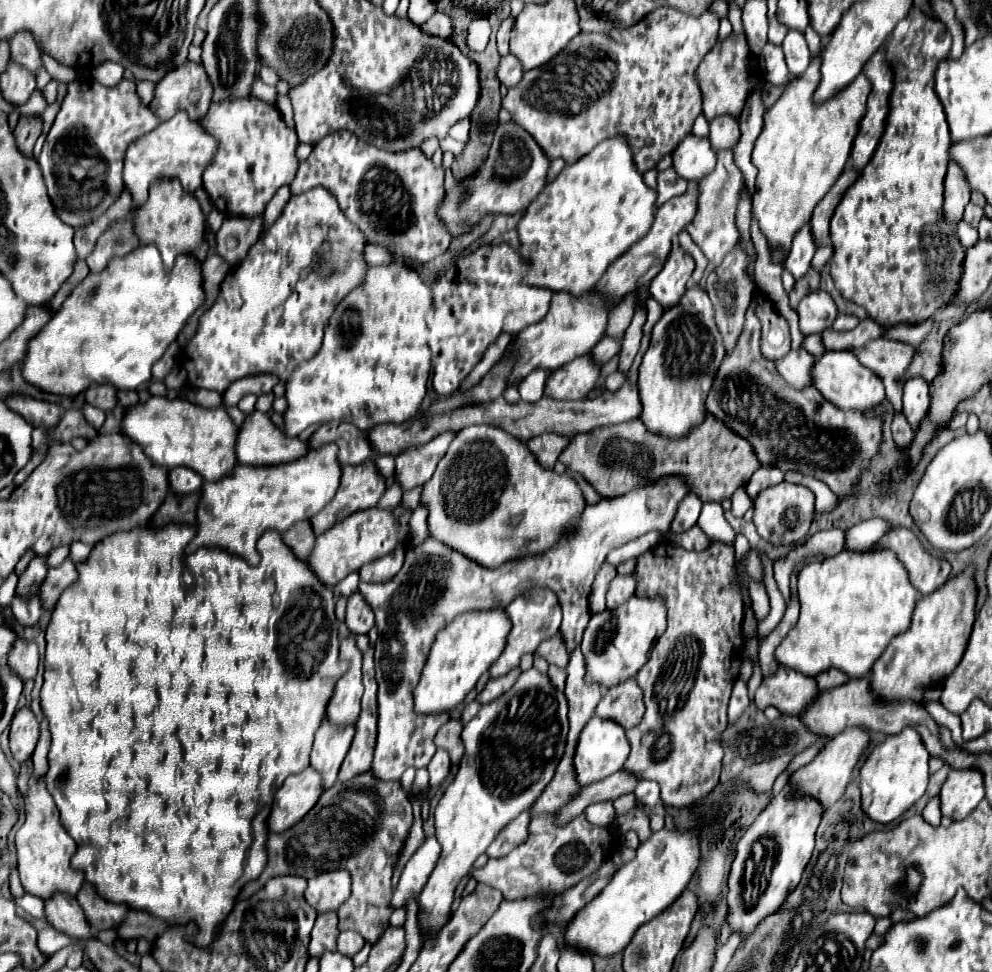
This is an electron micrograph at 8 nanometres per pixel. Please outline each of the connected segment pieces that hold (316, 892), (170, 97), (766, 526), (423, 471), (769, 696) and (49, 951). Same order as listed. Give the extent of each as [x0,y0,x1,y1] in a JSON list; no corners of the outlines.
[[306,870,350,912],[151,62,212,122],[754,482,814,546],[396,432,454,492],[754,666,816,714],[38,926,78,956]]

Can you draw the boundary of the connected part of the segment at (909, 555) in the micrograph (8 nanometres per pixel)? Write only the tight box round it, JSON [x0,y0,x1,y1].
[880,528,950,594]

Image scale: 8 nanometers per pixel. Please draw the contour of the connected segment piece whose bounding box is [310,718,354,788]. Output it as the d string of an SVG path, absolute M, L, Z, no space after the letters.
M328 718L322 720L322 726L316 732L310 766L324 776L324 788L330 788L336 782L340 764L352 744L354 726L334 726Z

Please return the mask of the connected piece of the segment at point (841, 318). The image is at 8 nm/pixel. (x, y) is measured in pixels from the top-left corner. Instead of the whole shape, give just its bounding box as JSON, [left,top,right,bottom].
[832,314,858,330]

